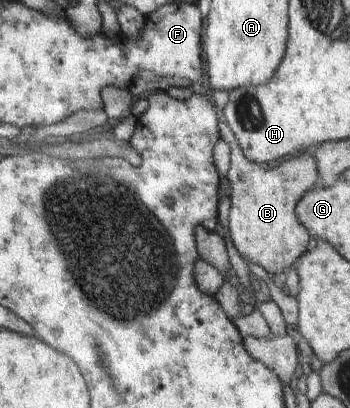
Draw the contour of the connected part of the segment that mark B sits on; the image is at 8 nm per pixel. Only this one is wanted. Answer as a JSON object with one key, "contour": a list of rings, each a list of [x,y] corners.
{"contour":[[[220,119],[218,123],[220,139],[229,146],[230,162],[225,179],[228,181],[227,195],[229,196],[230,207],[228,212],[228,232],[229,239],[235,247],[239,257],[249,263],[259,265],[269,276],[276,273],[285,273],[292,268],[298,257],[305,252],[305,246],[309,241],[309,232],[298,222],[294,214],[294,207],[297,200],[318,182],[318,173],[315,160],[309,155],[308,151],[297,153],[281,161],[277,167],[263,167],[258,163],[248,160],[241,151],[233,132],[229,126]]]}

